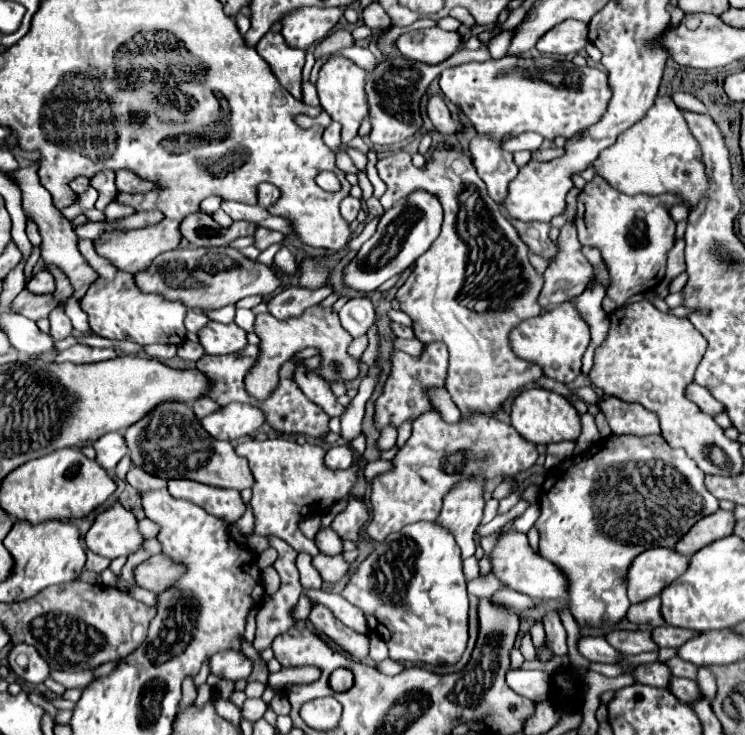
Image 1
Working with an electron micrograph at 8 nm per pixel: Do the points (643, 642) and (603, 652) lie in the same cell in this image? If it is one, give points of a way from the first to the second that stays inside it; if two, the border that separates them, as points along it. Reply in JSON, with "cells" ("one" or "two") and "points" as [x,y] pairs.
{"cells":"two","points":[[602,634],[604,635],[604,638],[606,638],[606,640],[612,645],[612,648],[615,648],[621,655]]}

